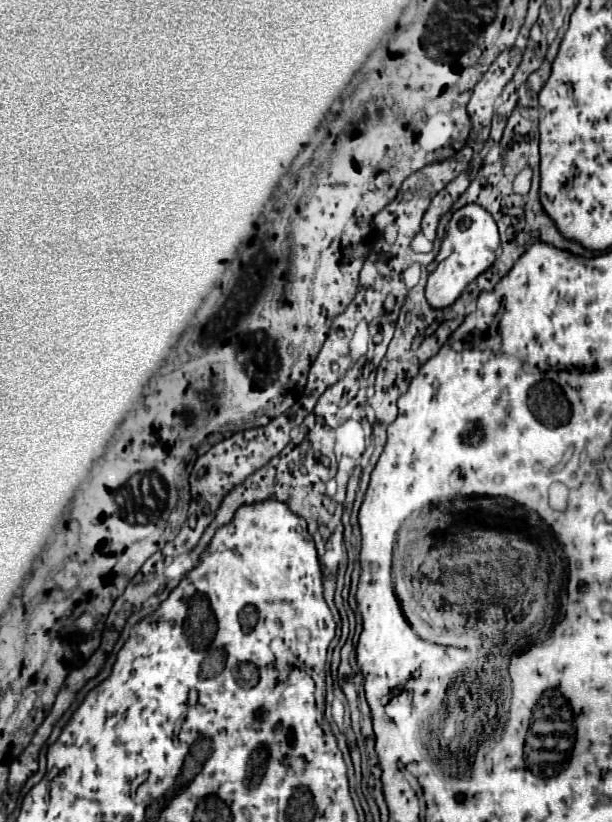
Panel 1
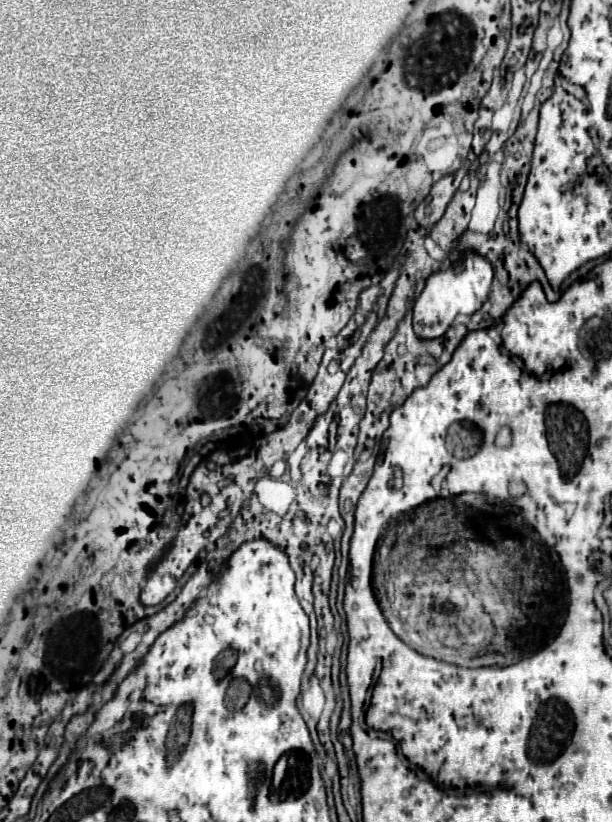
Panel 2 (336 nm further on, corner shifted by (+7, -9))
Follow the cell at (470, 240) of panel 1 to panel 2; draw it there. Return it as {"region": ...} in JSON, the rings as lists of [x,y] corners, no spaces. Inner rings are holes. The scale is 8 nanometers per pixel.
{"region":[[[466,251],[462,261],[452,263],[448,269],[440,269],[426,279],[422,293],[414,301],[414,331],[418,337],[436,339],[442,337],[456,315],[472,315],[476,313],[484,301],[488,299],[492,285],[494,269],[492,265],[478,253]]]}

